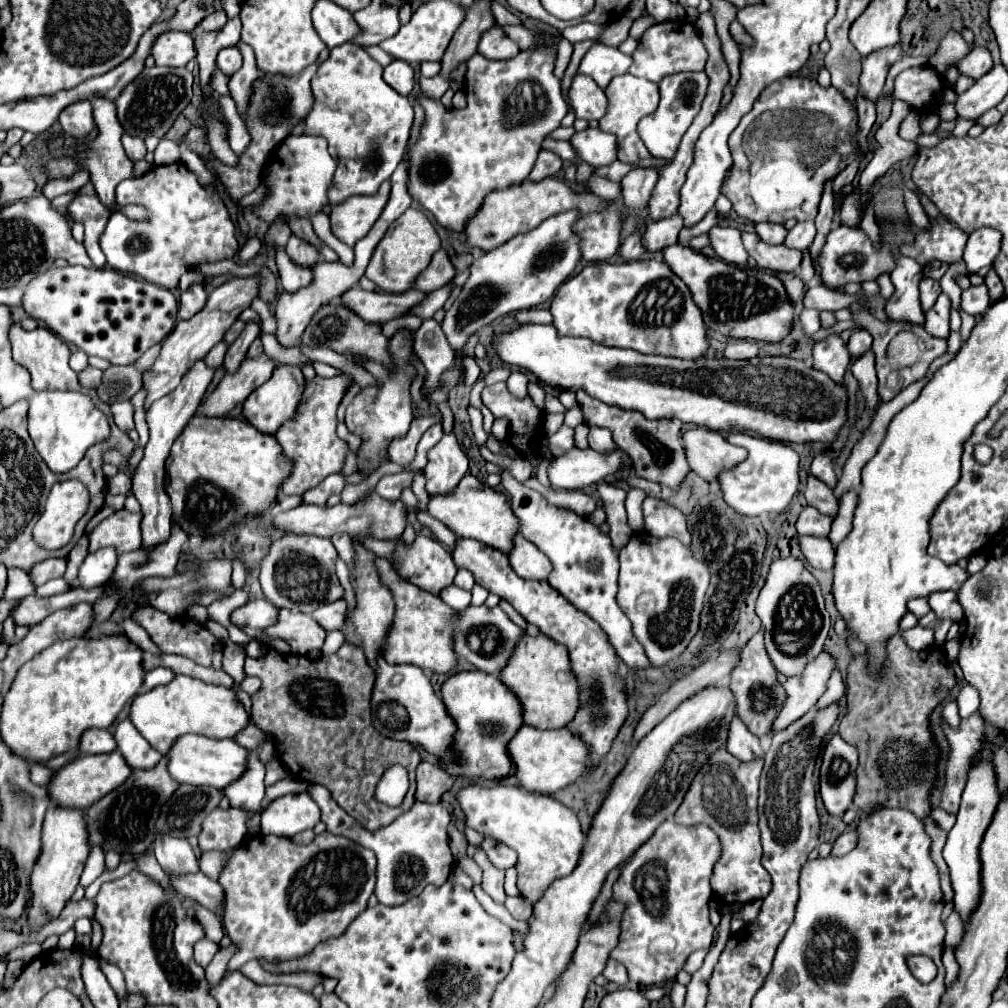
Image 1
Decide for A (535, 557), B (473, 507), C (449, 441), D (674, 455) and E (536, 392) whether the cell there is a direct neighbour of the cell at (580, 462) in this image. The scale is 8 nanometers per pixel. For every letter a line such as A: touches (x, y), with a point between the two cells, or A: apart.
A: apart
B: apart
C: apart
D: touches (626, 454)
E: apart

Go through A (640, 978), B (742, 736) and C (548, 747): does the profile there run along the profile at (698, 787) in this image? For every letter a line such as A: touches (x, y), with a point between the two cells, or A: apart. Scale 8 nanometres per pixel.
A: touches (719, 843)
B: touches (740, 759)
C: apart

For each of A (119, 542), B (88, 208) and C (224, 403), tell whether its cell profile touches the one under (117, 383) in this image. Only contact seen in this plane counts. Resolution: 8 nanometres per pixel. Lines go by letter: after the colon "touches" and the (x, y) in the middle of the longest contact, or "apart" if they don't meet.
A: apart
B: apart
C: apart

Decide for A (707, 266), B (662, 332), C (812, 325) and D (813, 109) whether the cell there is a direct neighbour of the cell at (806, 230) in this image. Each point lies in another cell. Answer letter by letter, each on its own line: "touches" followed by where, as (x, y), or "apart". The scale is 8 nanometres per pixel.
A: apart
B: apart
C: apart
D: touches (805, 220)

